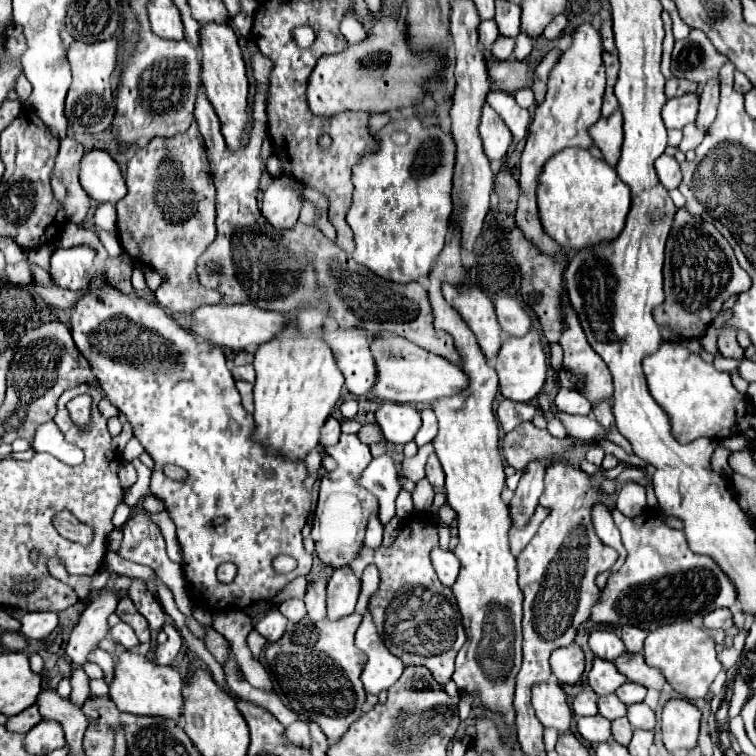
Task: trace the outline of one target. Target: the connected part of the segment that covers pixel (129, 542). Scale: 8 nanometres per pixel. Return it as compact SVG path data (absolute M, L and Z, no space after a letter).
M141 506L133 518L129 518L123 526L123 546L119 550L119 554L127 560L133 560L137 564L145 564L145 566L151 566L155 570L155 574L161 576L161 580L167 584L167 588L173 592L173 598L177 602L177 608L185 614L185 622L187 622L187 628L191 630L193 636L197 636L199 640L205 640L205 628L193 618L191 614L191 608L193 608L193 600L191 600L191 592L189 592L189 586L187 586L187 580L185 580L185 574L183 574L183 568L179 564L173 564L169 558L167 558L167 552L165 552L165 540L159 532L159 526L149 518L149 512Z

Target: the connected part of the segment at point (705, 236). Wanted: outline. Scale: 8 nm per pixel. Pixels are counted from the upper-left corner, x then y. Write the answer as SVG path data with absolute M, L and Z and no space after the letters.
M683 208L677 210L667 246L665 246L665 266L663 266L663 276L665 276L665 302L663 302L663 312L665 312L665 322L683 338L699 338L711 324L711 320L717 316L721 310L721 304L733 296L747 292L751 288L751 278L749 274L737 264L737 258L727 244L727 240L711 226L711 222L693 218L687 214Z

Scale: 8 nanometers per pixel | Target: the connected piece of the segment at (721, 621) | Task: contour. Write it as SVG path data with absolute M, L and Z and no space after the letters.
M719 608L719 610L713 610L711 614L707 614L707 616L703 618L703 624L705 624L705 628L709 628L709 630L715 630L715 628L729 630L729 628L733 628L733 618L731 618L729 608Z

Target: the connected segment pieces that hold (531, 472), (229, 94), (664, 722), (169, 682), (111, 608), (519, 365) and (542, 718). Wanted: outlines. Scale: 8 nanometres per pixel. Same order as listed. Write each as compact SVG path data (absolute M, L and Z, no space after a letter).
M531 460L525 466L525 474L521 476L519 486L517 486L515 496L511 500L511 506L509 506L513 524L525 526L529 516L535 512L537 500L545 490L545 484L543 484L545 468L547 468L545 460Z
M207 24L203 30L203 54L201 54L201 82L205 86L205 94L213 104L219 120L221 132L231 152L237 152L243 146L243 134L251 124L247 114L247 98L249 98L249 82L247 79L246 65L241 56L241 48L237 44L237 36L231 26Z
M685 698L667 700L661 714L661 732L663 744L667 750L677 748L695 748L699 736L699 720L701 712Z
M117 648L115 664L113 664L113 680L109 682L109 698L117 704L119 710L129 712L129 714L179 718L181 706L183 706L181 676L171 666L159 666L141 654Z
M103 588L97 594L93 594L89 606L79 618L79 624L71 632L69 644L67 644L67 656L75 664L85 664L87 654L97 648L99 640L103 640L109 634L107 618L115 612L119 604L119 594L113 588Z
M531 326L531 330L525 336L507 338L501 344L501 350L497 354L495 370L499 374L499 390L507 400L515 400L515 402L533 400L541 392L547 378L547 370L549 370L549 358L541 344L541 332Z
M549 678L547 682L535 684L531 694L531 704L539 722L543 726L553 726L559 732L569 732L571 710L567 706L567 696L561 690L557 678Z

